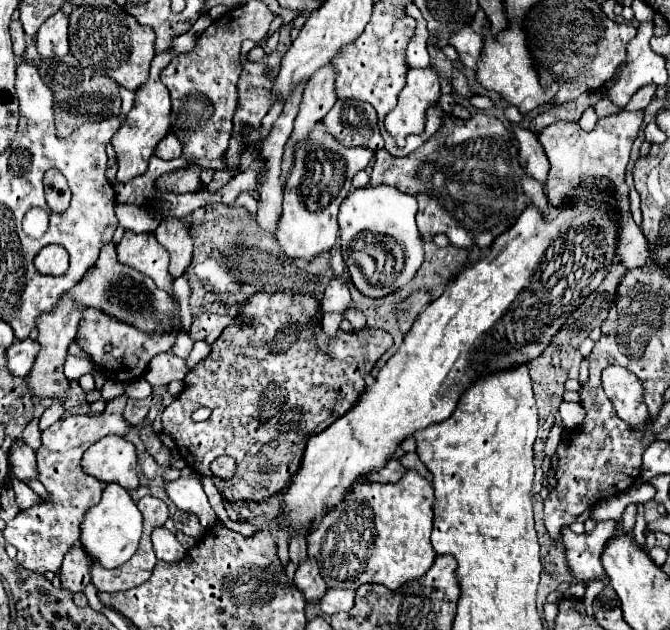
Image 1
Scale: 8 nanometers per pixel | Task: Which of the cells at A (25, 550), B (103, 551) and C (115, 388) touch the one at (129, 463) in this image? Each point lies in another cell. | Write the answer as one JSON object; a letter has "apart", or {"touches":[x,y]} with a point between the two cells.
{"A":{"touches":[88,448]},"B":{"touches":[119,485]},"C":"apart"}

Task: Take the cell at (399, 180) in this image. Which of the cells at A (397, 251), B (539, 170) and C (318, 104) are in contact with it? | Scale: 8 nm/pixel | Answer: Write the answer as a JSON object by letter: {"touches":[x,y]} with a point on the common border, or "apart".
{"A":{"touches":[406,194]},"B":{"touches":[523,167]},"C":"apart"}

